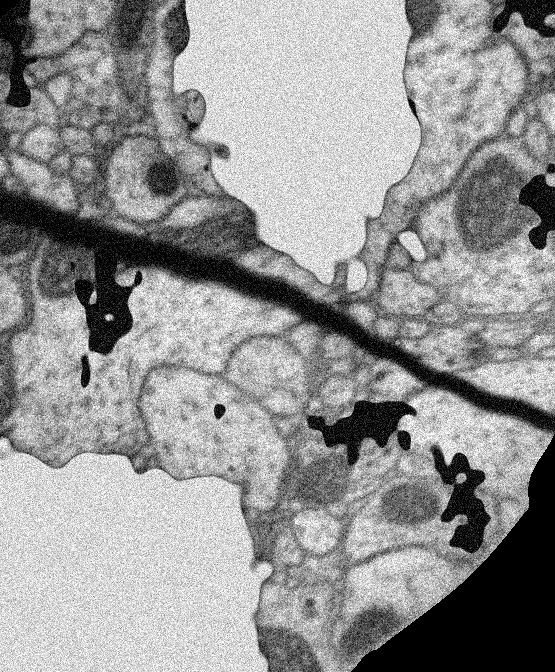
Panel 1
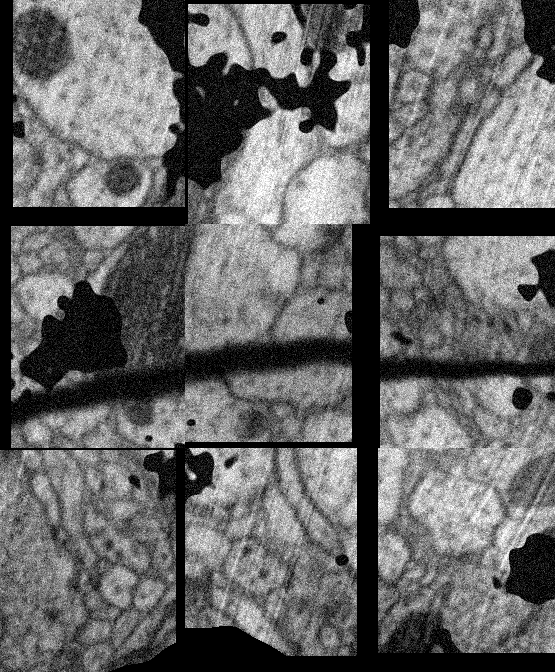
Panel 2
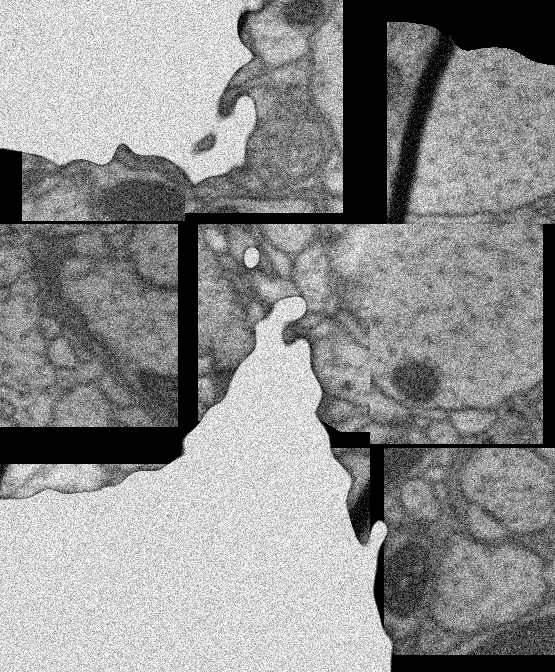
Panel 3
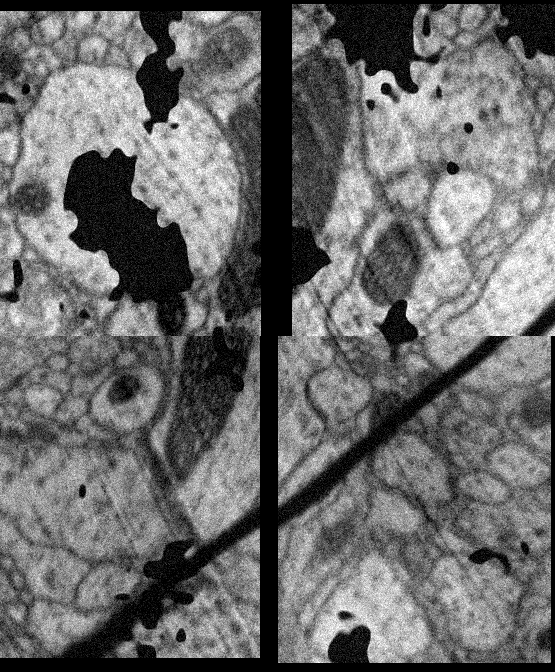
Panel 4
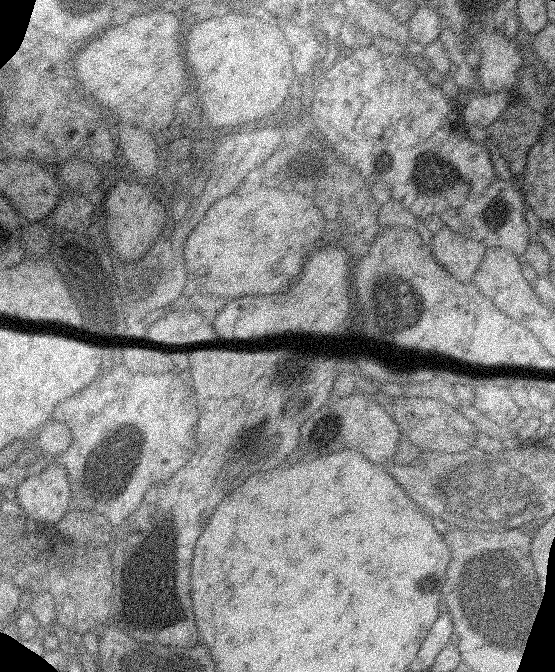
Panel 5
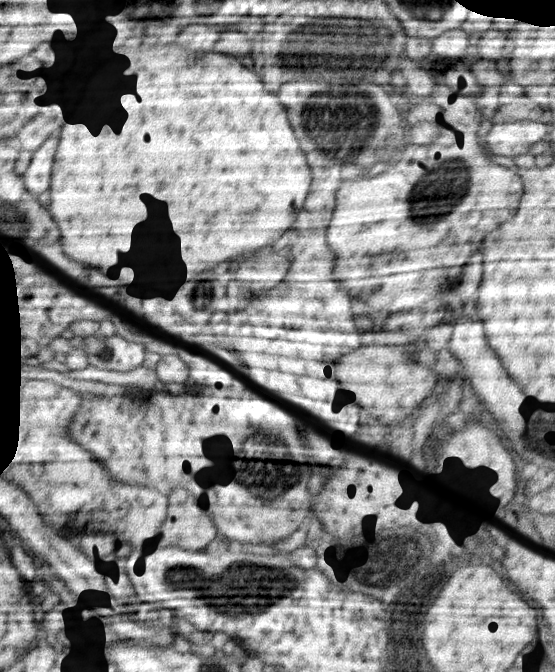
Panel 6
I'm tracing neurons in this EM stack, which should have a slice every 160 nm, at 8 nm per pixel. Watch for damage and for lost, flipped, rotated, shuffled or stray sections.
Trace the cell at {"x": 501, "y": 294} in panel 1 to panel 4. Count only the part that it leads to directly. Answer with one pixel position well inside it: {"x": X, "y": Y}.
{"x": 478, "y": 110}

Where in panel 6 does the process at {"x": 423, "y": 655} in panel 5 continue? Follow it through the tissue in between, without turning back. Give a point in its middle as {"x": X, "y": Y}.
{"x": 38, "y": 174}

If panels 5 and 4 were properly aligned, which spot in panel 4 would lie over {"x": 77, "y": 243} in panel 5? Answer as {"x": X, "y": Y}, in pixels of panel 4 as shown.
{"x": 456, "y": 422}

